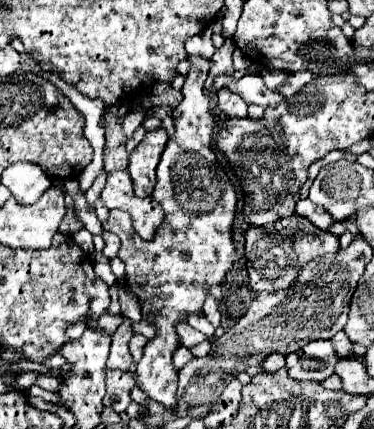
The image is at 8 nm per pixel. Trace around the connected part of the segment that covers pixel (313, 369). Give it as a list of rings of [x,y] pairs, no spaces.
[[[318,340],[302,346],[302,350],[286,356],[288,374],[294,380],[324,382],[334,374],[334,366],[340,360],[330,340]]]

